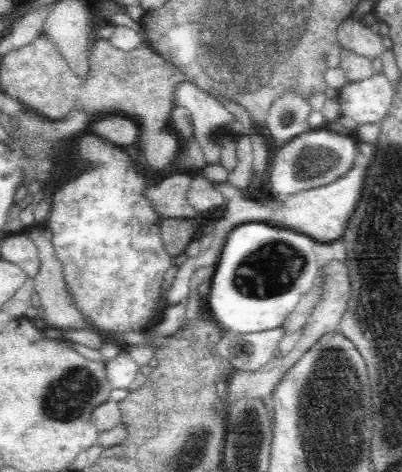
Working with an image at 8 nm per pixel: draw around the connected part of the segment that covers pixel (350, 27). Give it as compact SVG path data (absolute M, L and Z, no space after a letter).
M349 17L336 27L338 44L343 48L374 60L381 56L386 49L383 46L381 36L371 30L370 26L364 25L362 21L355 21Z

